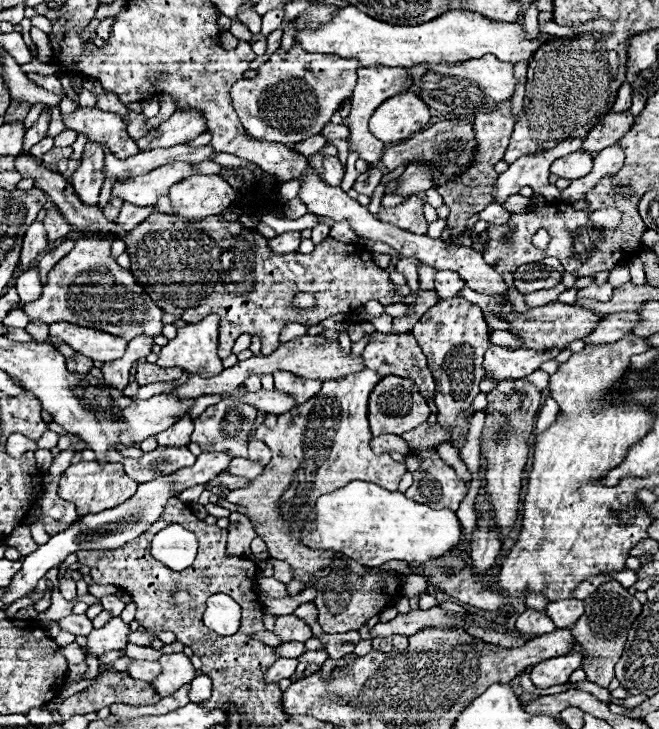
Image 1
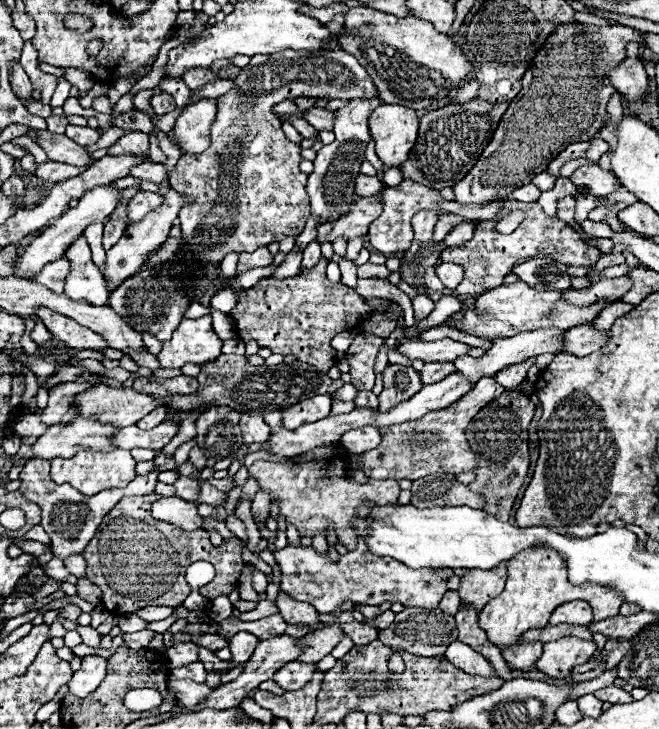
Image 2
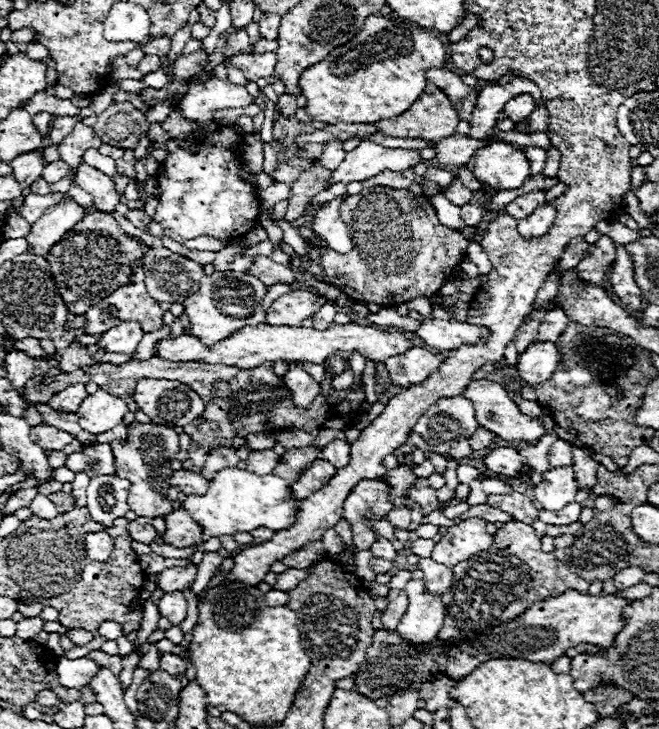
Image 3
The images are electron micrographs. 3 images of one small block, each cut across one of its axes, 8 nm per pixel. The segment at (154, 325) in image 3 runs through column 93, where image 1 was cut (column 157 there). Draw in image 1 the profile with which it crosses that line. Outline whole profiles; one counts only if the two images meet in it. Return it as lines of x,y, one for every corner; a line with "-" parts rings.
94,236
76,240
72,252
48,272
48,284
42,296
24,306
30,322
38,320
42,324
52,324
66,320
122,336
124,340
132,340
140,334
158,336
162,332
164,312
136,284
132,272
120,268
112,256
104,256
104,252
110,252
110,242
94,242

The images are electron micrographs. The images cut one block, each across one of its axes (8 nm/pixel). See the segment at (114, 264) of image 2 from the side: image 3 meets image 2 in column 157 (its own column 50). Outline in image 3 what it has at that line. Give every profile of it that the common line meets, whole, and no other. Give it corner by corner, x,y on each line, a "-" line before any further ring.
74,200
48,208
44,216
32,224
30,232
26,234
28,252
36,256
48,256
50,248
68,232
74,224
84,218
84,210

